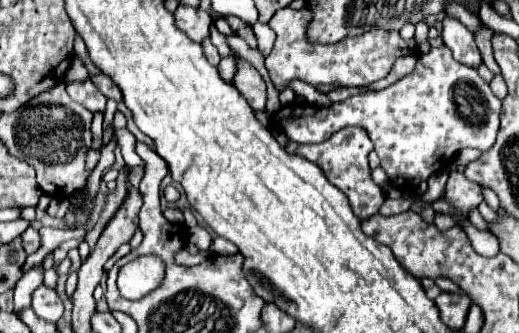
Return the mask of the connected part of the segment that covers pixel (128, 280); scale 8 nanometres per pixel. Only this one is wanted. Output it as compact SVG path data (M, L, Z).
M146 255L134 259L132 263L120 269L118 289L120 295L126 299L140 299L152 289L156 289L162 279L164 279L164 263L154 255Z

